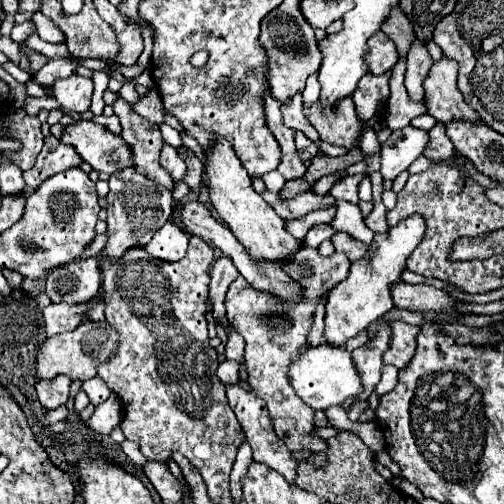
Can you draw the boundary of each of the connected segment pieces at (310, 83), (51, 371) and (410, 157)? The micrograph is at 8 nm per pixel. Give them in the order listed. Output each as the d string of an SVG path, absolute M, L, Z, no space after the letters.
M316 72L316 74L312 74L312 76L308 76L308 80L306 80L306 88L304 88L302 96L304 96L304 104L306 104L306 106L310 106L312 102L316 102L316 100L318 100L318 96L320 96L318 72Z
M88 320L86 324L82 324L82 328L74 332L66 332L62 336L52 336L40 346L40 350L36 352L34 378L36 382L54 380L56 376L68 376L72 382L74 380L84 382L88 378L94 378L96 366L102 364L102 360L110 358L110 352L114 352L116 342L118 342L118 334L114 332L114 328L110 328L110 324L106 324L106 320L100 322Z
M406 126L402 130L392 132L392 136L382 144L382 180L394 180L400 172L404 172L426 148L426 132Z

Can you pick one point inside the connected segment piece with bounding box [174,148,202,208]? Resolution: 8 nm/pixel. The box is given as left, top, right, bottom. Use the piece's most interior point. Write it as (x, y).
(193, 177)

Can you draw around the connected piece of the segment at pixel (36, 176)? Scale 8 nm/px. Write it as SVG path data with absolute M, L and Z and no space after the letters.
M48 136L44 140L44 146L38 154L34 168L24 172L24 180L30 190L36 190L50 176L76 168L80 164L82 164L82 158L74 152L74 148L64 148L64 144L58 138Z

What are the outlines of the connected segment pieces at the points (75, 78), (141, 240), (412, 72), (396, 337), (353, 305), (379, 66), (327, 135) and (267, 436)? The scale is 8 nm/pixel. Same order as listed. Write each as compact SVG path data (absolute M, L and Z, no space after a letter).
M72 74L68 78L58 78L52 86L54 98L68 110L74 110L78 114L86 112L90 108L90 98L94 84L90 78Z
M134 168L120 170L118 174L110 176L110 192L106 196L108 200L108 230L106 230L106 246L98 254L98 262L110 260L116 262L124 256L130 248L144 248L154 232L162 228L170 214L172 214L172 194L166 192L160 184L154 184L152 180L146 180L146 176L134 172Z
M414 36L408 56L406 56L406 78L404 78L410 100L414 100L414 102L424 100L422 82L426 80L426 70L430 70L430 64L432 64L432 58L430 58L424 42Z
M392 322L392 334L390 334L390 346L384 352L382 360L384 364L392 364L396 368L404 368L410 362L410 356L414 356L414 340L416 340L418 328L404 324L404 322Z
M410 216L402 220L402 224L388 228L388 234L376 234L374 242L368 246L368 256L358 262L352 262L350 272L342 284L338 284L326 300L326 316L324 316L324 342L330 346L344 346L350 338L358 336L364 328L384 316L392 304L390 288L400 280L400 272L406 268L406 258L422 240L422 232L426 224L420 216Z
M376 32L368 40L368 52L364 54L364 60L366 60L368 68L370 68L370 72L382 74L382 72L390 70L398 62L396 44L384 32Z
M344 96L334 104L334 118L326 118L322 114L322 104L316 102L310 108L302 108L304 118L318 130L320 140L352 148L356 136L360 134L360 122L356 118L352 96Z
M228 384L226 386L226 398L240 422L240 426L244 428L244 434L246 434L246 440L250 442L252 450L254 450L254 460L266 464L268 468L274 468L276 472L280 472L282 476L286 476L286 480L290 480L290 484L294 484L294 478L296 478L296 468L298 468L298 462L292 458L292 452L282 444L282 440L278 440L274 436L274 430L272 430L272 420L268 416L268 408L266 404L254 396L252 392L240 388L238 384Z

